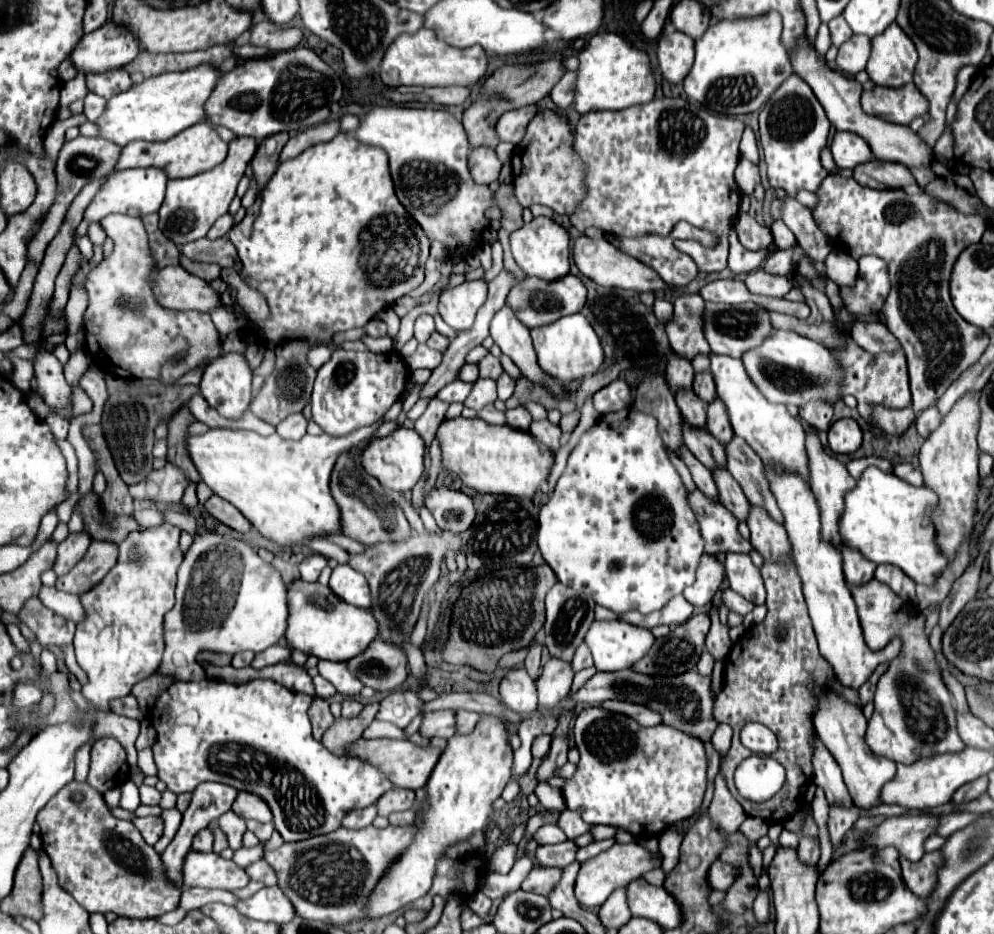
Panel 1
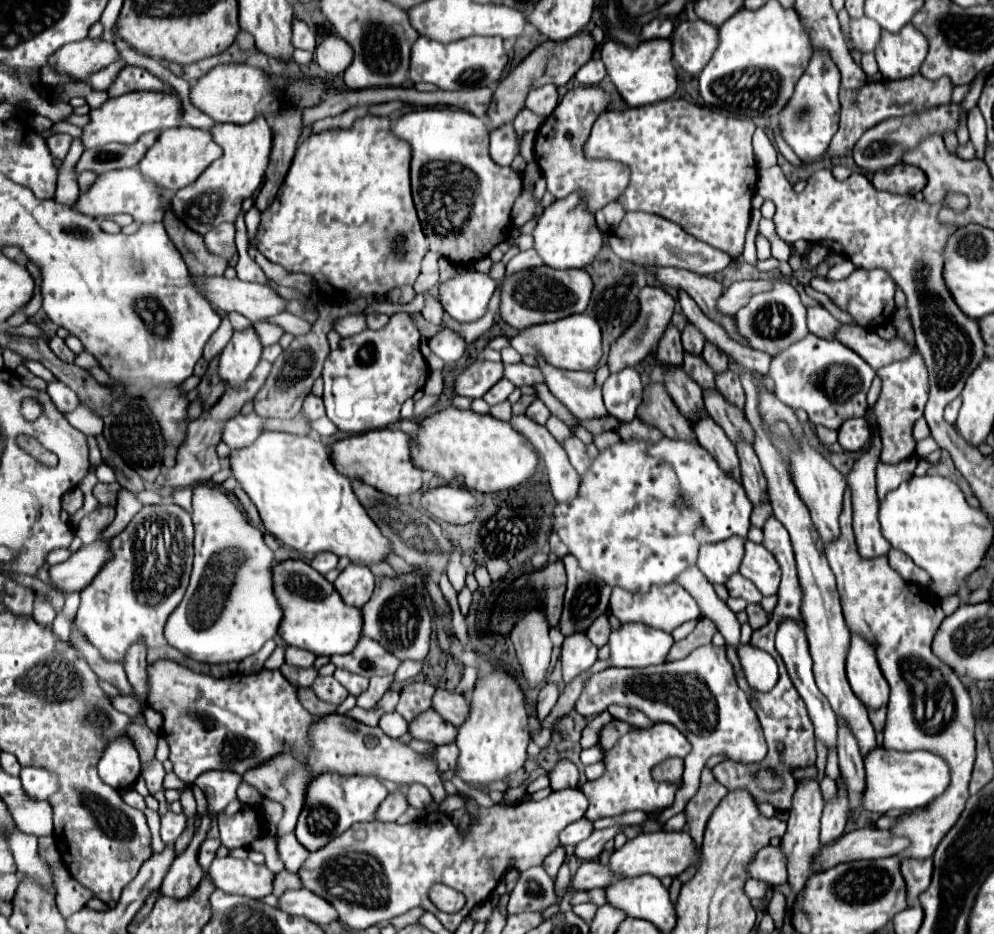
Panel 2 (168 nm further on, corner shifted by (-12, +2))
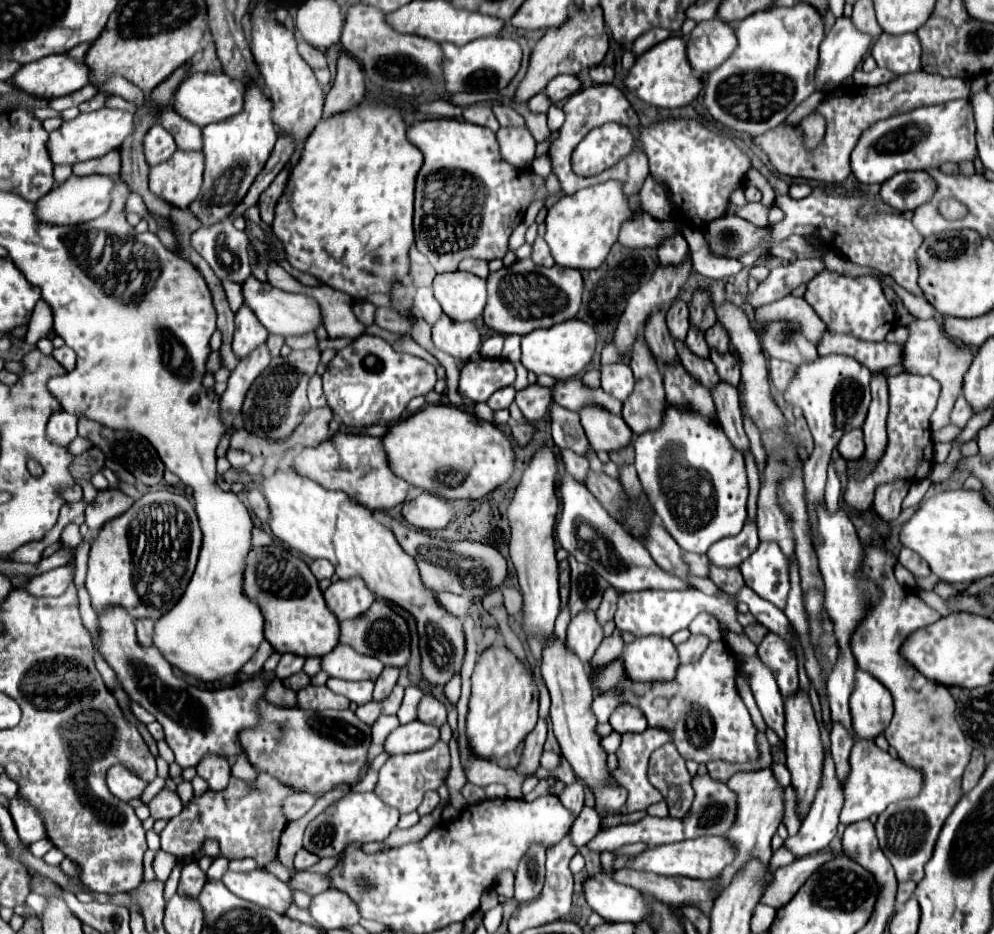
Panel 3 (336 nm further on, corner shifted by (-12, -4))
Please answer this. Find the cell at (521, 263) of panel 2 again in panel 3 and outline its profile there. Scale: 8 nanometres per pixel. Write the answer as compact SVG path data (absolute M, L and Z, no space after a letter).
M538 237L532 245L532 255L530 259L536 263L536 265L542 265L542 267L552 267L554 261L552 261L552 255L550 255L550 249L546 245L546 241L542 237Z

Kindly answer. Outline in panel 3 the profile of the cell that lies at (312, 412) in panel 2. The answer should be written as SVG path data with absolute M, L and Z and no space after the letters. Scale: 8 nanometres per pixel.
M314 375L310 385L308 385L308 401L310 401L312 409L318 409L318 407L326 405L324 395L322 395L322 379L318 375Z

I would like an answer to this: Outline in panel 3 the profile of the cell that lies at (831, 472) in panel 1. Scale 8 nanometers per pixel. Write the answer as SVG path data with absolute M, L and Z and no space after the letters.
M862 545L864 549L864 557L862 557L862 563L856 571L856 577L860 579L868 579L872 581L878 589L880 589L880 595L868 605L866 609L866 617L858 623L858 627L852 631L850 635L850 649L852 649L852 655L858 663L860 669L868 671L870 675L876 675L878 681L892 693L894 697L894 719L890 721L890 725L886 727L884 735L890 743L890 747L896 749L898 757L906 763L906 765L912 765L912 767L918 767L918 769L924 769L924 789L920 791L920 797L912 799L912 801L904 801L900 805L890 805L880 817L878 817L878 823L876 823L876 835L878 835L878 841L880 841L880 847L884 849L884 855L890 859L894 871L896 871L896 879L898 881L920 881L924 877L924 865L926 861L932 857L932 851L934 851L934 843L948 819L948 815L952 813L952 809L956 807L956 803L960 801L962 797L962 787L960 787L960 781L962 781L962 775L964 775L964 769L966 765L970 763L970 753L972 753L972 747L968 745L968 739L966 735L962 733L960 725L956 723L956 717L954 717L954 711L956 711L956 701L954 697L950 695L950 689L946 685L940 685L940 683L934 683L930 679L926 679L914 665L910 665L900 649L902 649L902 643L908 639L908 635L912 635L914 631L918 631L920 627L926 627L930 623L936 623L940 619L940 615L928 607L916 591L910 591L910 589L904 589L896 577L894 577L894 565L896 565L896 555L886 549L886 547L880 547L880 545Z

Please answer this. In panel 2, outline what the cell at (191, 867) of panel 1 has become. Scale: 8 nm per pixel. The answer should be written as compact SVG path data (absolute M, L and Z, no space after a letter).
M214 859L208 875L214 879L218 889L254 899L262 899L274 889L274 873L266 865L256 865L250 859Z

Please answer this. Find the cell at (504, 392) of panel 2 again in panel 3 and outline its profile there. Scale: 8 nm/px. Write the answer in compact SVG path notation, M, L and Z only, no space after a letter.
M512 385L510 387L502 387L496 393L492 393L486 403L490 405L492 411L496 411L496 409L508 409L510 403L514 401L514 395L516 395L516 391L514 391Z

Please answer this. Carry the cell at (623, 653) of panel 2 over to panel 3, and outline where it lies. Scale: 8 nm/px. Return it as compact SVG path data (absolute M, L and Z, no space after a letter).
M638 637L624 645L622 663L632 681L668 681L678 669L678 653L666 637Z

